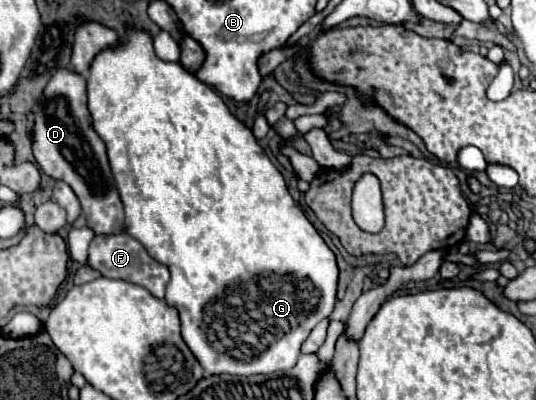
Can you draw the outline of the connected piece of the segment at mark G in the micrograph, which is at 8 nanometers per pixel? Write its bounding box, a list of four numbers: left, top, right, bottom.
[87,31,339,375]

